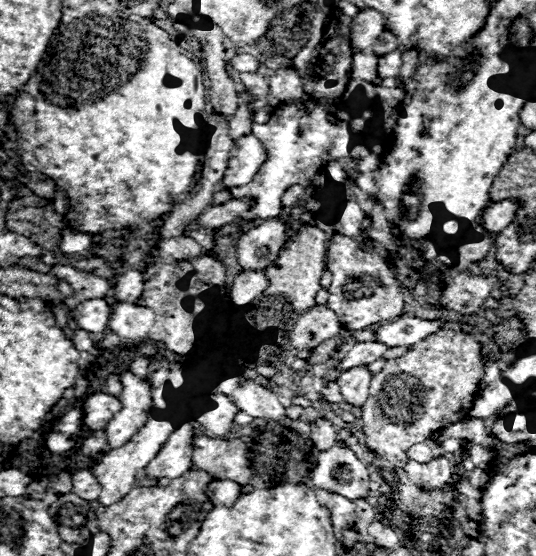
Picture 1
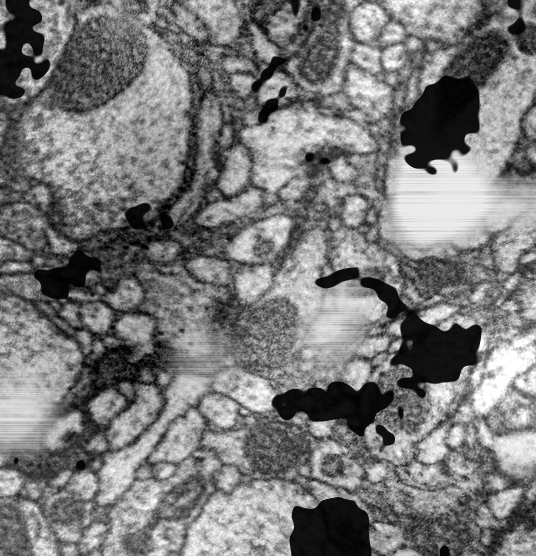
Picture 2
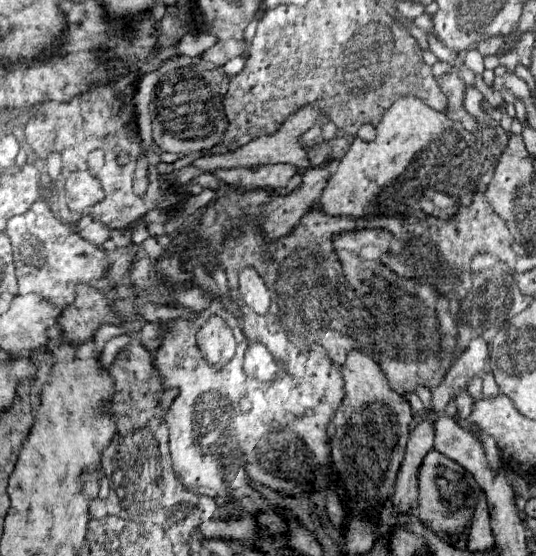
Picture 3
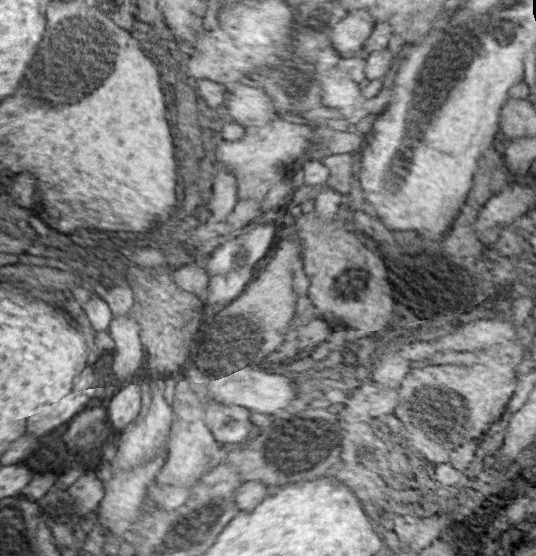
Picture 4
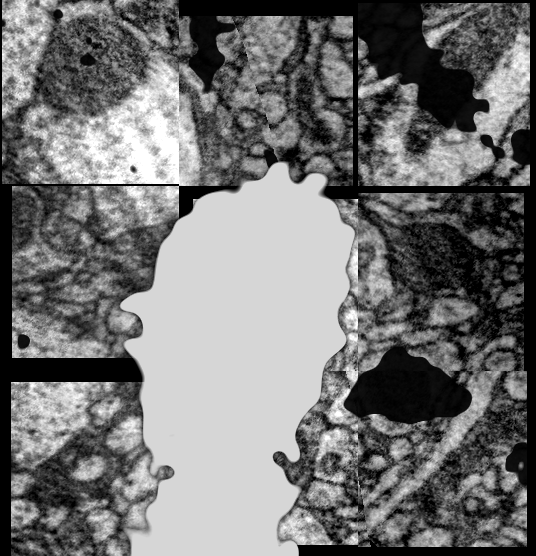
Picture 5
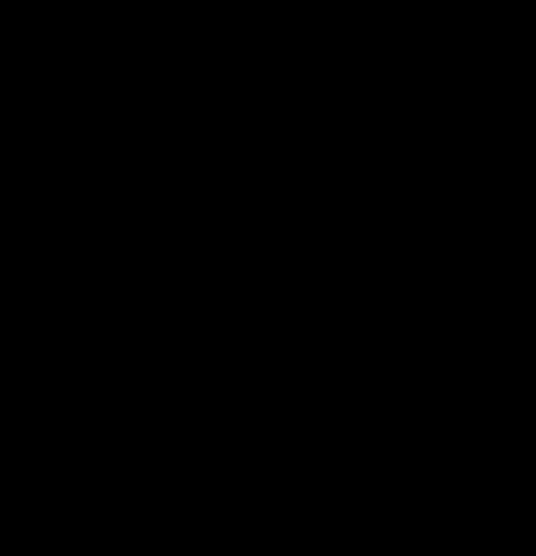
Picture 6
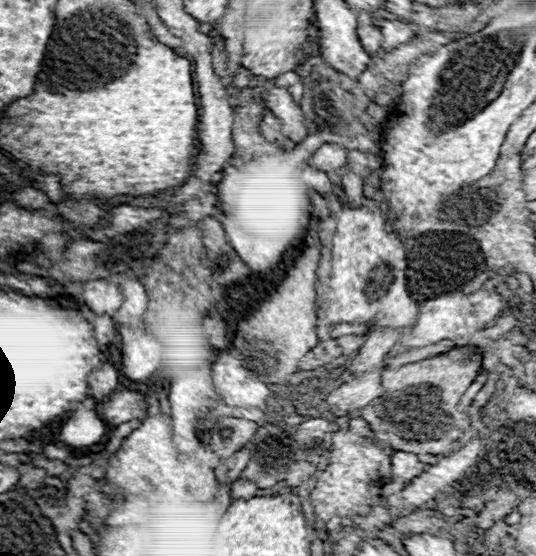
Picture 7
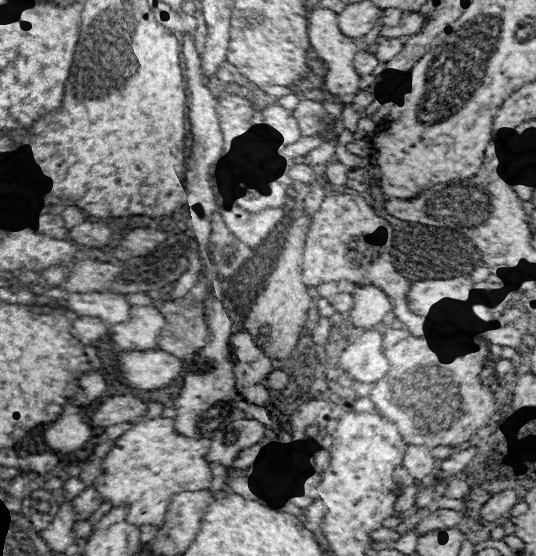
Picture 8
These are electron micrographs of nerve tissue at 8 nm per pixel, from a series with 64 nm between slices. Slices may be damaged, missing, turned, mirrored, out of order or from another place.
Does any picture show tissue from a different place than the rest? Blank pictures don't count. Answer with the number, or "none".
3

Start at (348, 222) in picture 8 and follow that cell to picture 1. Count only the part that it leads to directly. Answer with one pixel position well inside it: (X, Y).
(365, 290)

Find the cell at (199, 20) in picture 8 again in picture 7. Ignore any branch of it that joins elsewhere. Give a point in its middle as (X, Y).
(219, 53)

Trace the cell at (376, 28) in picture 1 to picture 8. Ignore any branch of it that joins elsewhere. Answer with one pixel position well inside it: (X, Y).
(359, 19)

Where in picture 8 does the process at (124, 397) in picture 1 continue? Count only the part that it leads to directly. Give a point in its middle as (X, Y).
(151, 466)

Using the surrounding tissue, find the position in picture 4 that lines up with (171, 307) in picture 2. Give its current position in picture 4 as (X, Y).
(153, 311)

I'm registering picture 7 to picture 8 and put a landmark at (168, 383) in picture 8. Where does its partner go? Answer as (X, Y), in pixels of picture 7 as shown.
(160, 376)

